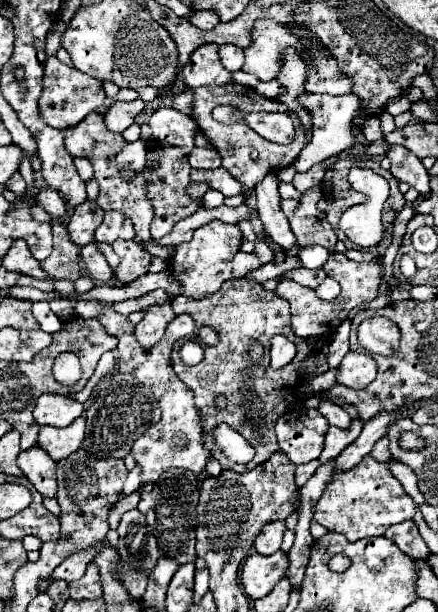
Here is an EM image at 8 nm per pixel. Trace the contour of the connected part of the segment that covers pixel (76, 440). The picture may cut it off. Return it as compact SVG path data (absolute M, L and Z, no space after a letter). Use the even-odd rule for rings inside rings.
M78 417L74 423L70 423L68 427L62 427L62 429L42 427L40 429L40 437L38 437L38 445L54 461L60 461L66 455L74 453L82 445L84 429L86 429L86 419L84 417Z

